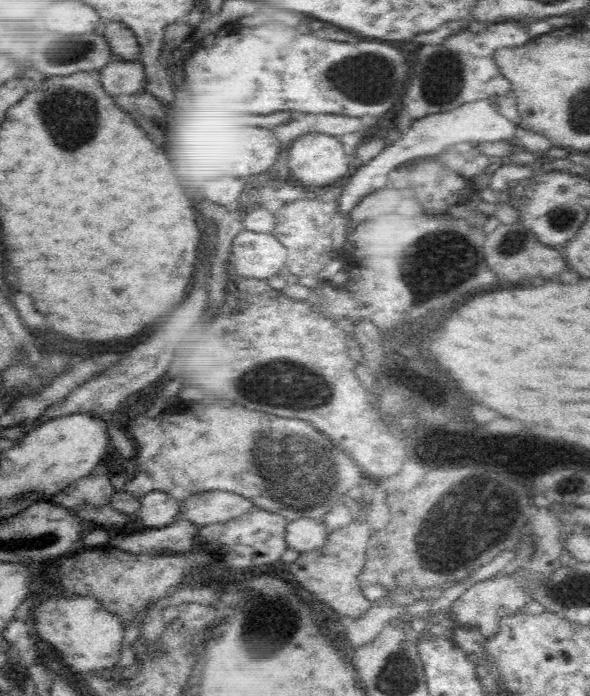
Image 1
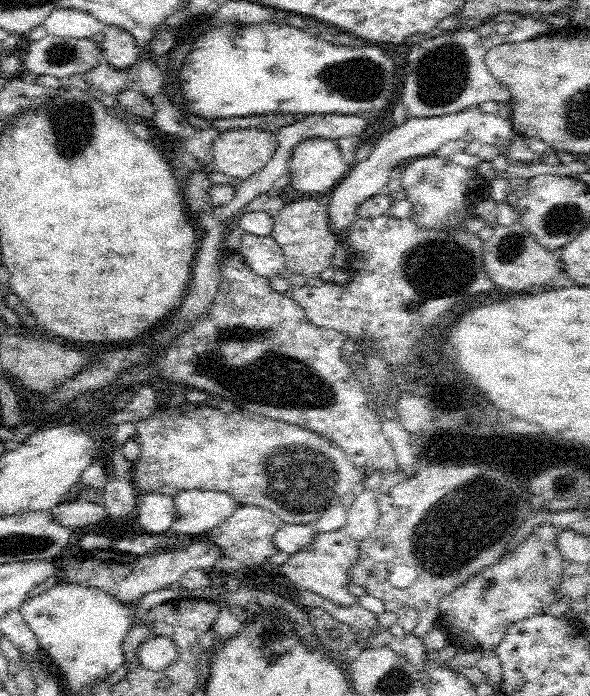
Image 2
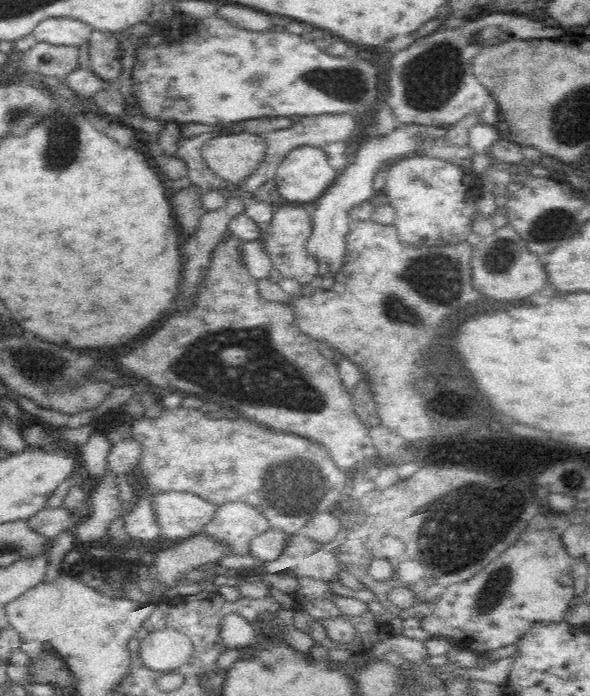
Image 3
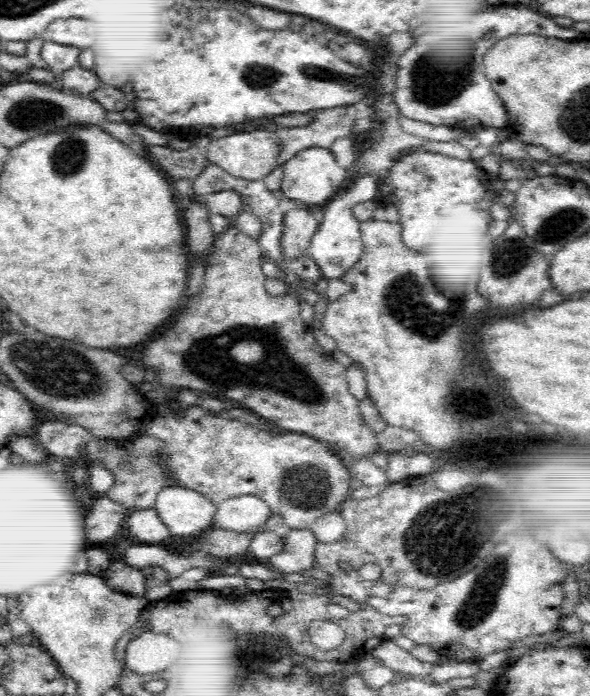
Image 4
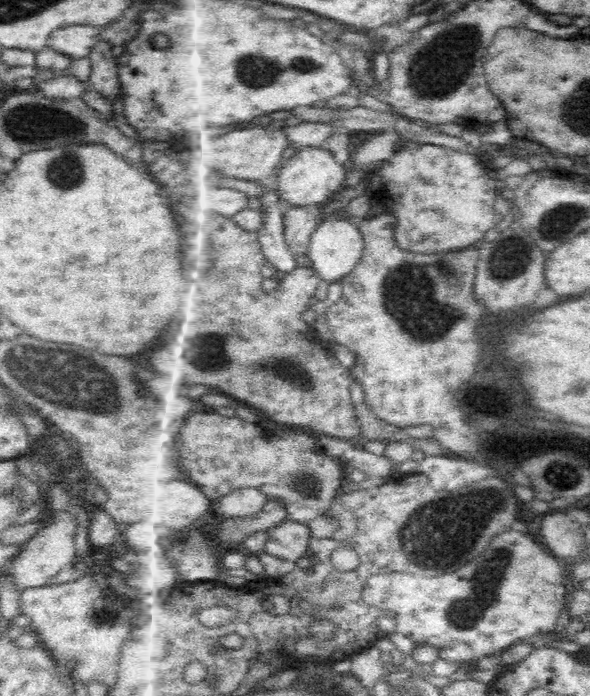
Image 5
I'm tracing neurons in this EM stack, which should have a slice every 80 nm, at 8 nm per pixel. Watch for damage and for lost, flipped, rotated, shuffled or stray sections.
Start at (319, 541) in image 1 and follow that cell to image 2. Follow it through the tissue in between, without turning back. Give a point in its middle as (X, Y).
(291, 539)

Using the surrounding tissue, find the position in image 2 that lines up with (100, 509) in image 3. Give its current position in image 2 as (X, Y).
(110, 506)

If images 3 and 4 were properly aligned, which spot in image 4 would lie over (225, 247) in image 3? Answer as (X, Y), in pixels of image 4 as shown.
(235, 244)

